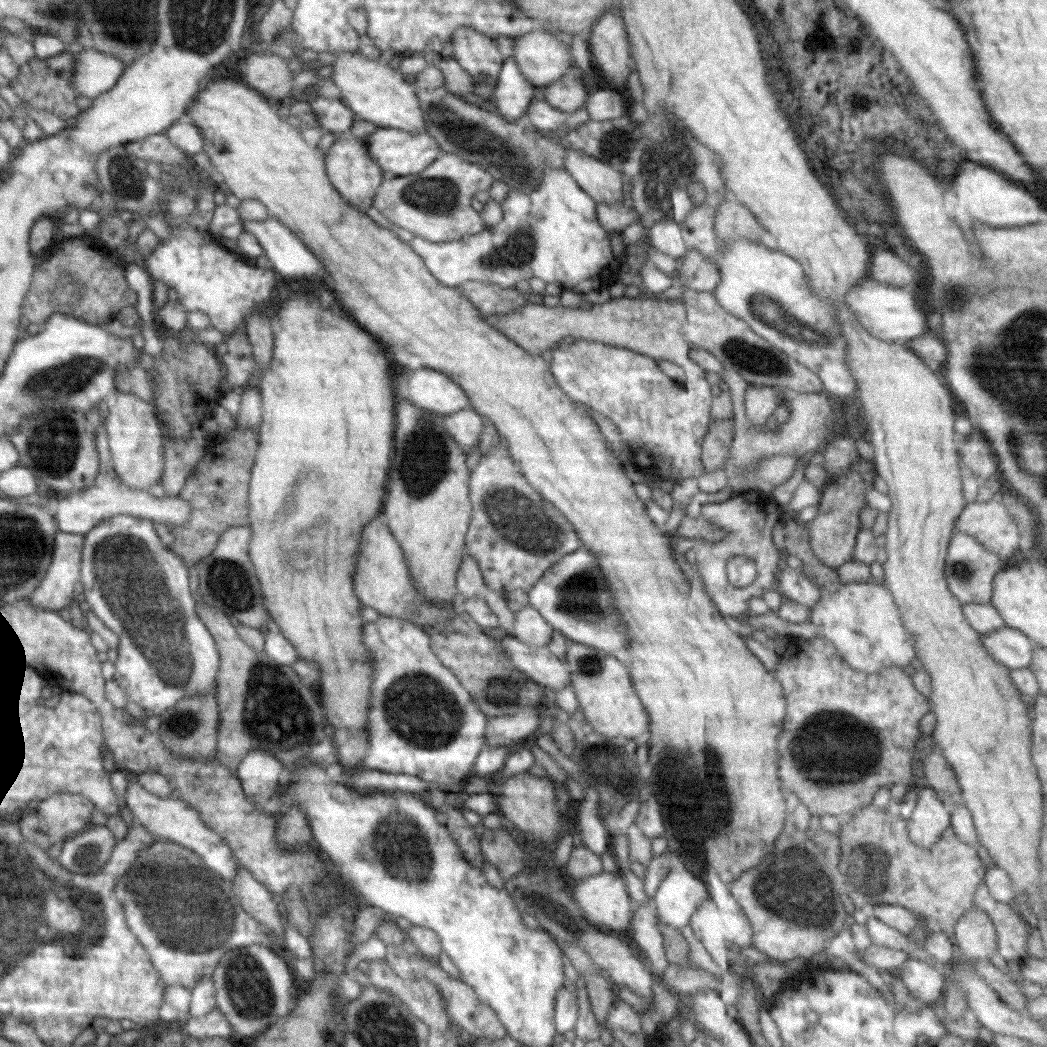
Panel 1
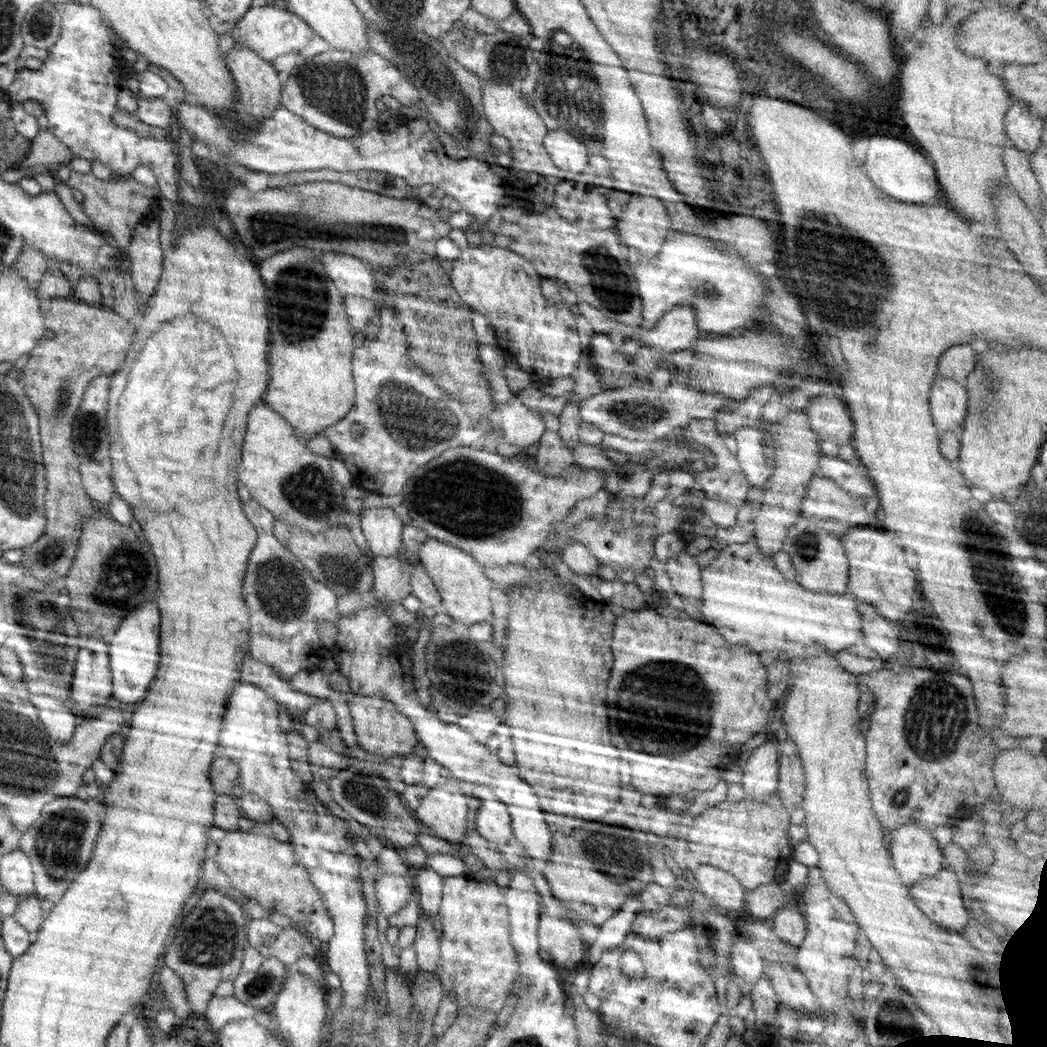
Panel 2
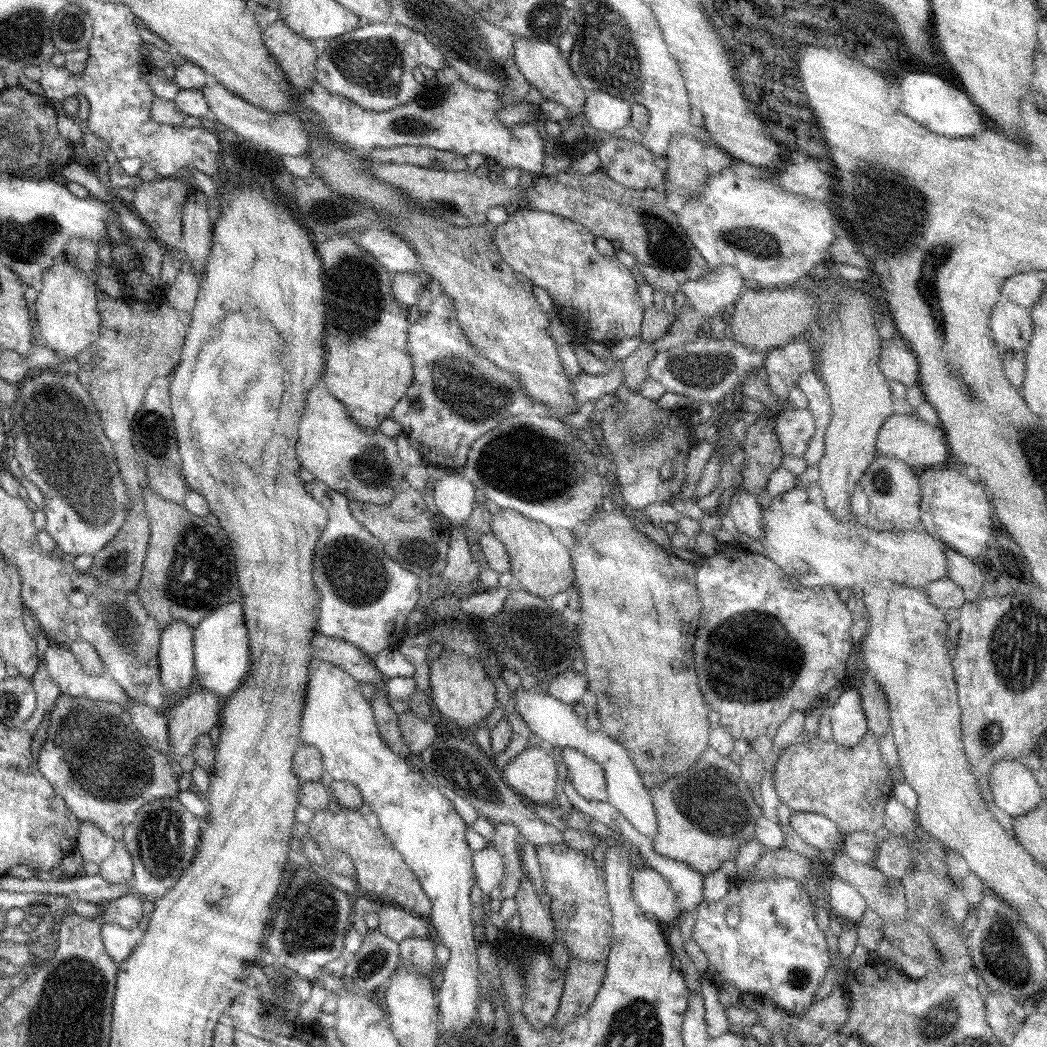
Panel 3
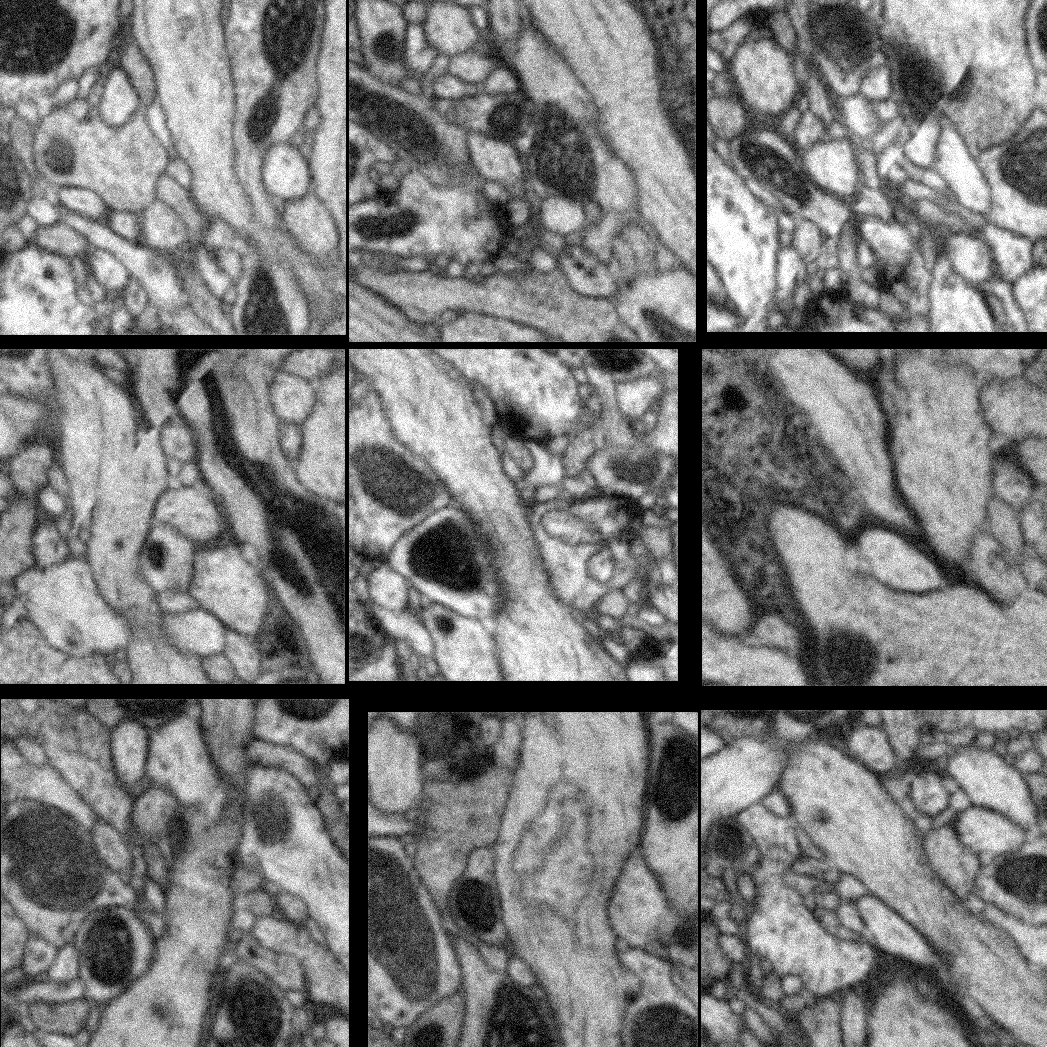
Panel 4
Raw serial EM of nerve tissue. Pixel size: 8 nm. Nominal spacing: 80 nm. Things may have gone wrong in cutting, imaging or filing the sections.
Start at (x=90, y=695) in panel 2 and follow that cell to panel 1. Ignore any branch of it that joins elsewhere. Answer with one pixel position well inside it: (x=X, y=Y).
(x=261, y=772)

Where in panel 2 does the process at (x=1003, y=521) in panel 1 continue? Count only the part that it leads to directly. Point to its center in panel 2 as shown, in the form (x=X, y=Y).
(x=825, y=504)

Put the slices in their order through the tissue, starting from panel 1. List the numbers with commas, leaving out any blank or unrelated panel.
1, 4, 3, 2

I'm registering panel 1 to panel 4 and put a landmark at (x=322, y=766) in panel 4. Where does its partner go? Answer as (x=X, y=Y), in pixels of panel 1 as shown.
(x=450, y=795)

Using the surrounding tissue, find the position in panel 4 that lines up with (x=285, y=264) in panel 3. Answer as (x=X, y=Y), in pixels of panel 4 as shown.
(x=608, y=733)

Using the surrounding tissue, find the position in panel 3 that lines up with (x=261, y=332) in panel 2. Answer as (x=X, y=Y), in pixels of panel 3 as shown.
(x=317, y=315)

